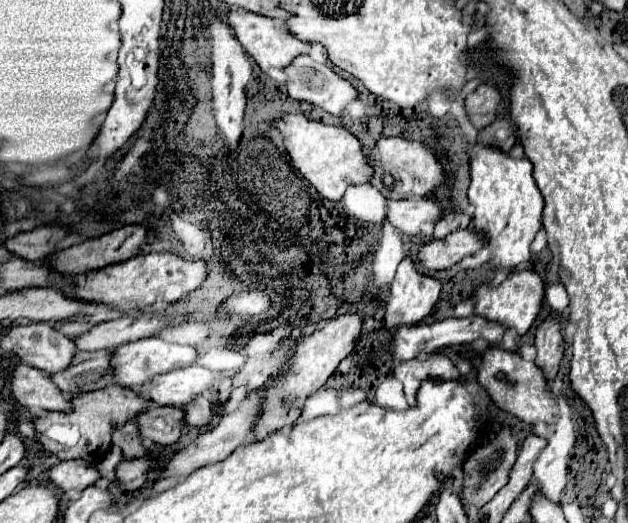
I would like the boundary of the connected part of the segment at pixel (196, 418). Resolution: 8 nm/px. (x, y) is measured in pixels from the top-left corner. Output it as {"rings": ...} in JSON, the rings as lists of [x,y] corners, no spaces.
{"rings":[[[207,395],[193,397],[191,403],[187,403],[181,409],[185,409],[185,423],[191,427],[203,427],[217,415],[213,399]]]}

